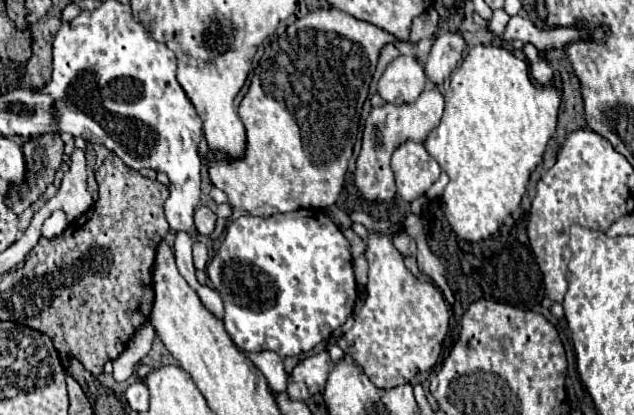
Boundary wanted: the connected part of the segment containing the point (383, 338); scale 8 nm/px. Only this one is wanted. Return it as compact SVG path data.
M368 232L366 260L370 264L368 296L358 314L364 328L352 326L338 340L338 346L364 368L374 386L388 390L410 382L418 372L426 372L438 362L450 314L442 292L434 284L418 280L404 266L402 254L394 248L390 234Z

